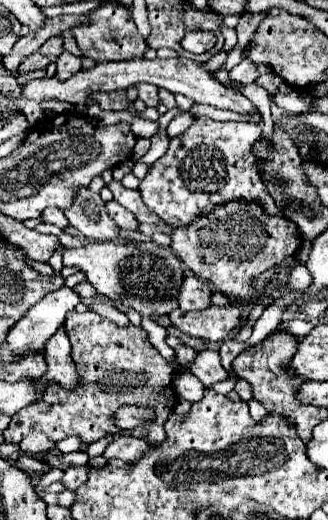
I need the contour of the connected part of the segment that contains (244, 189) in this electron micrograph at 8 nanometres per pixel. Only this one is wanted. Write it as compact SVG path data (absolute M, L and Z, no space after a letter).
M206 116L194 118L194 124L180 136L170 140L168 152L150 166L138 190L146 206L170 226L184 226L208 212L214 204L230 198L258 200L268 214L280 214L274 200L260 180L260 166L250 152L252 142L260 138L260 124L246 122L216 122Z

